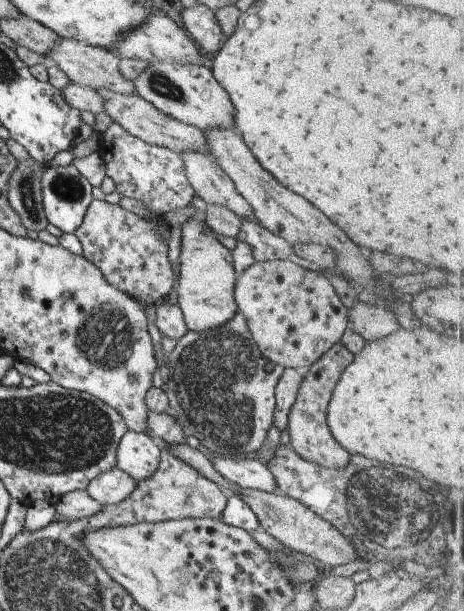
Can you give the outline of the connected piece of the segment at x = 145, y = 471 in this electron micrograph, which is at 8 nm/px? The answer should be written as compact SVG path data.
M127 431L118 440L115 467L138 482L156 471L160 452L149 435L144 432Z

